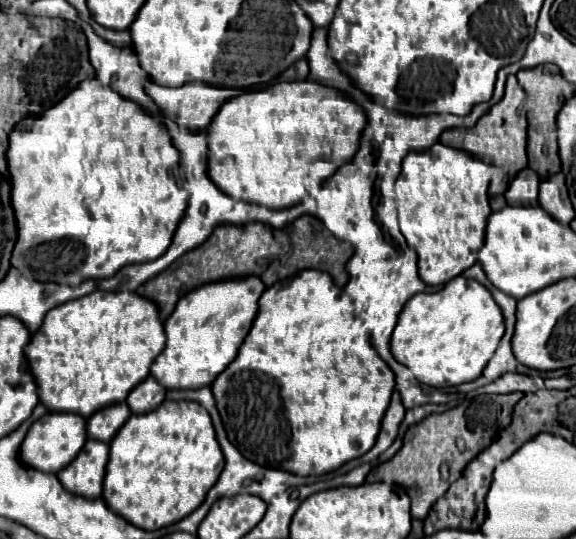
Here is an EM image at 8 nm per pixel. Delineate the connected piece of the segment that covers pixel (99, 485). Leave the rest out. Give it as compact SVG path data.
M87 440L79 456L65 466L57 478L67 492L83 498L99 498L103 490L103 476L107 464L109 444Z

